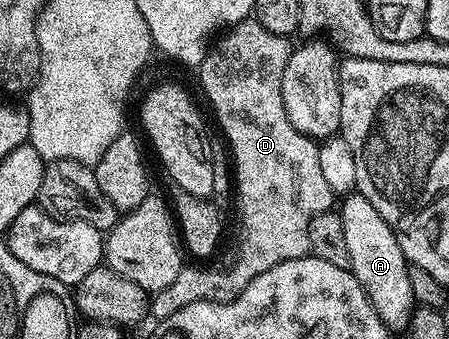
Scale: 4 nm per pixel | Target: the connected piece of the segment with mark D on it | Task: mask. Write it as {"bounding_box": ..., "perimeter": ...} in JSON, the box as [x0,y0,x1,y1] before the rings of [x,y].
{"bounding_box":[149,17,337,320],"perimeter":[[[248,17],[226,28],[210,44],[207,56],[199,64],[199,83],[215,110],[224,137],[231,142],[231,155],[235,158],[239,207],[243,210],[243,244],[231,271],[207,267],[211,265],[184,265],[170,285],[154,292],[149,303],[152,320],[169,317],[197,300],[233,301],[265,269],[308,255],[310,221],[322,211],[332,210],[331,202],[336,202],[337,196],[321,177],[319,143],[300,133],[289,121],[281,97],[281,77],[293,50],[291,42],[288,36],[269,33],[265,25]]]}

